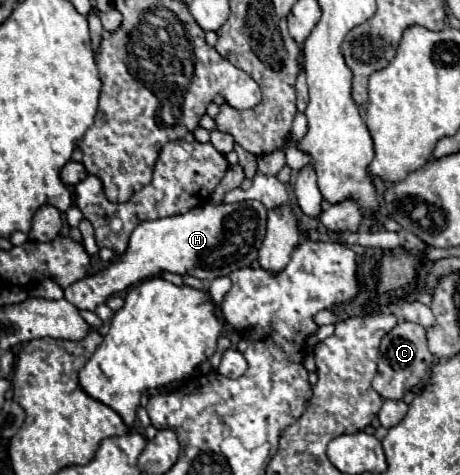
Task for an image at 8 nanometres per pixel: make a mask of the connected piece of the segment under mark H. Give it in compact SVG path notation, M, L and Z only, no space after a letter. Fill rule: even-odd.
M242 200L220 206L204 204L186 214L140 222L132 232L128 250L122 258L102 272L70 284L64 288L64 296L78 310L94 310L114 292L122 292L144 278L156 276L160 270L190 274L200 280L214 280L246 266L258 266L258 250L266 236L266 212L268 210L264 210L262 202Z

